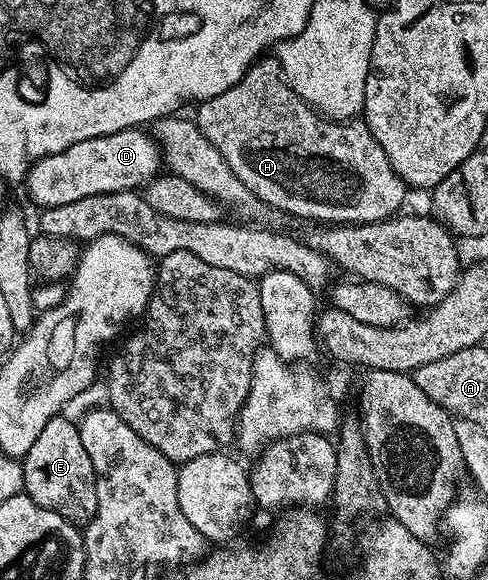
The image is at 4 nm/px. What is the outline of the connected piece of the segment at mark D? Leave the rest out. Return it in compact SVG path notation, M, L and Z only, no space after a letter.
M140 128L124 129L111 135L83 140L63 152L36 161L28 171L25 187L38 208L62 206L88 195L138 190L158 175L162 165L160 149L148 132Z

